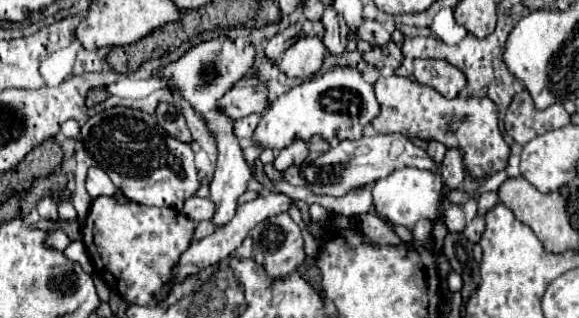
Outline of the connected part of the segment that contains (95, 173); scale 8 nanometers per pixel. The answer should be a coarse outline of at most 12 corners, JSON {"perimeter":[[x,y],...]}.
{"perimeter":[[90,168],[86,190],[90,198],[108,196],[118,204],[130,202],[100,168]]}

